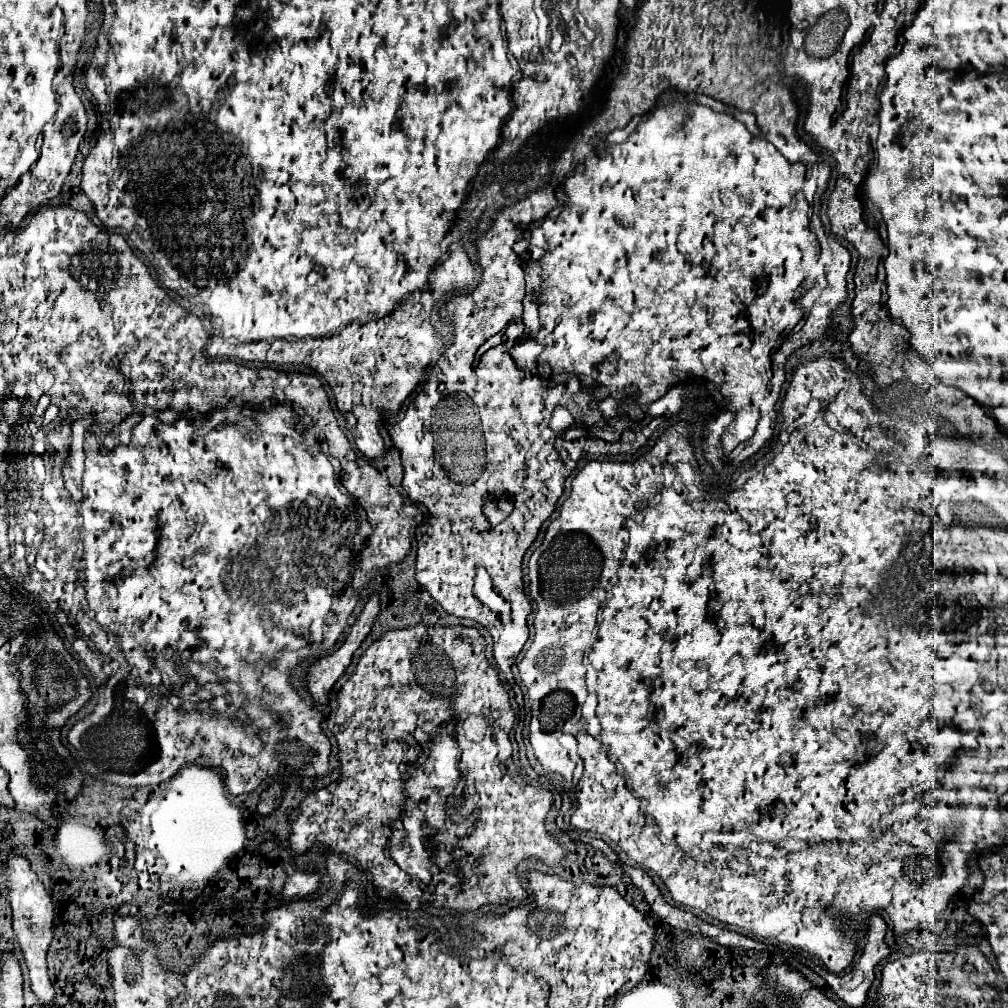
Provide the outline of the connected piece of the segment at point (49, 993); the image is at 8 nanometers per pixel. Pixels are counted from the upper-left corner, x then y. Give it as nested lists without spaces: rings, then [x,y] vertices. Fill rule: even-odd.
[[[12,852],[10,860],[6,862],[6,882],[8,882],[8,898],[12,904],[12,918],[14,918],[14,932],[18,934],[20,950],[24,954],[28,976],[32,982],[32,992],[38,996],[38,1002],[42,1006],[54,1004],[54,988],[50,984],[50,978],[46,974],[46,952],[52,940],[52,922],[54,922],[54,904],[44,888],[44,884],[38,880],[38,876],[30,870],[30,862],[16,852]]]

